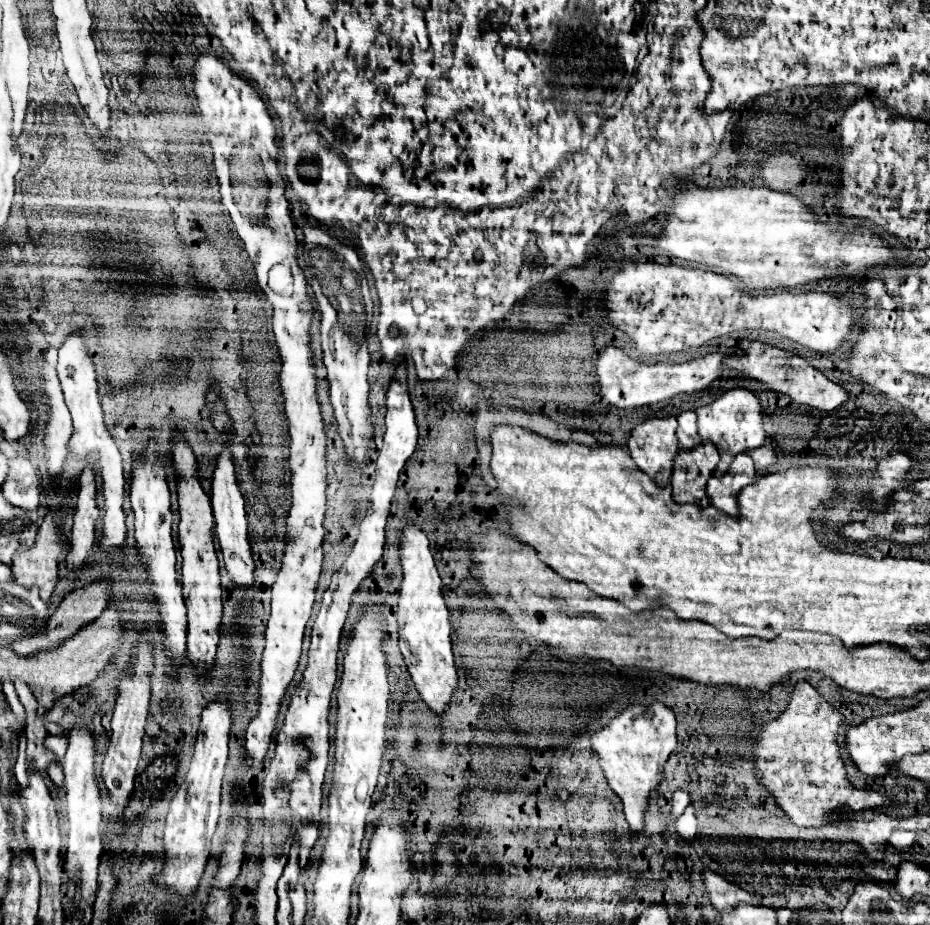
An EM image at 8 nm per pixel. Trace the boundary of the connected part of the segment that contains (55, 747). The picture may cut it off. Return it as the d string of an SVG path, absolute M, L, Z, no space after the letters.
M50 735L45 740L45 746L49 746L49 750L53 750L59 758L65 756L65 748L67 748L67 738L61 735Z

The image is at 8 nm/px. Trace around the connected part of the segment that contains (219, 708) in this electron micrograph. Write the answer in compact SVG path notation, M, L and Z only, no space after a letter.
M217 694L215 700L211 700L201 714L201 726L195 740L195 756L191 760L191 768L177 790L169 814L167 814L167 826L163 836L163 850L169 866L165 866L163 874L157 878L157 882L173 886L181 894L187 894L195 890L199 884L199 878L205 870L205 864L211 854L211 838L217 826L219 818L219 804L221 804L221 780L223 780L223 768L227 762L227 744L229 744L229 732L231 732L231 700L229 696Z

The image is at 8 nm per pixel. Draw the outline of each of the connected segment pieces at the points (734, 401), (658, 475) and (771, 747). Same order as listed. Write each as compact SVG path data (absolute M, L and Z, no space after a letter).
M731 388L727 392L723 392L715 402L701 406L695 410L699 416L699 436L705 442L713 442L721 454L721 462L717 466L717 476L723 476L723 472L727 472L731 460L739 454L745 452L749 448L759 448L765 444L767 440L767 432L763 428L763 414L761 414L761 404L757 400L757 396L747 390L747 388Z
M649 418L643 424L635 426L627 448L631 458L647 476L655 480L659 486L667 486L673 460L679 454L679 440L677 440L677 420L669 418Z
M797 682L785 712L763 726L759 742L753 748L759 780L769 788L775 802L797 826L819 828L847 820L851 814L865 808L893 804L893 798L889 798L883 788L855 788L847 780L839 746L841 722L843 714L835 706L827 704L813 684Z

